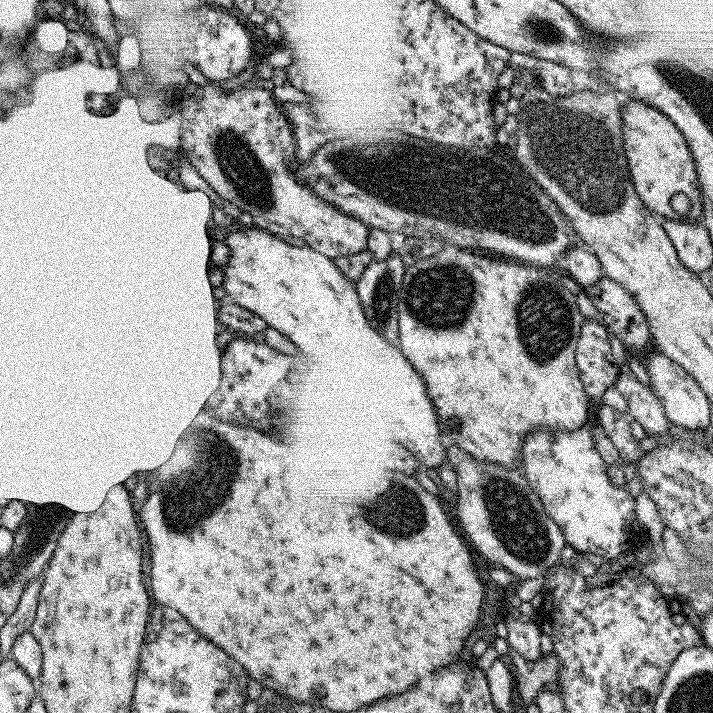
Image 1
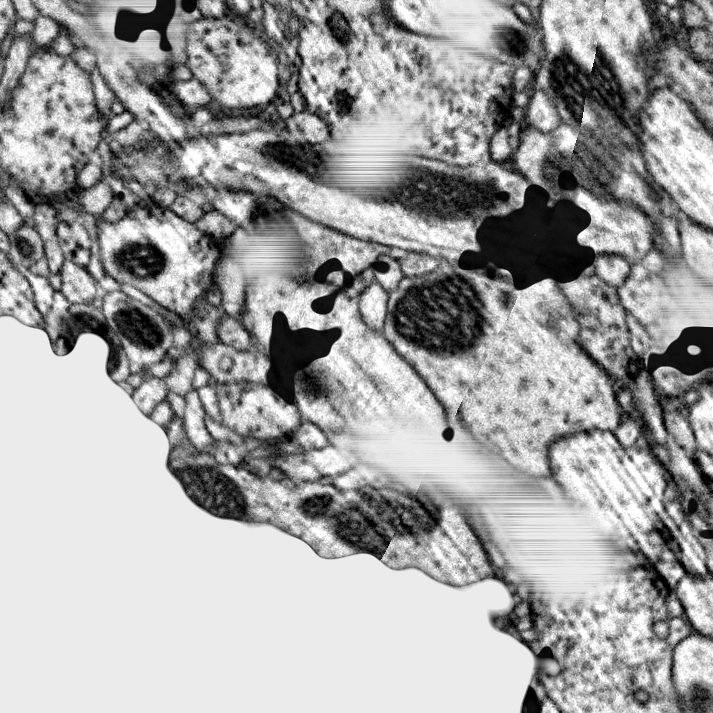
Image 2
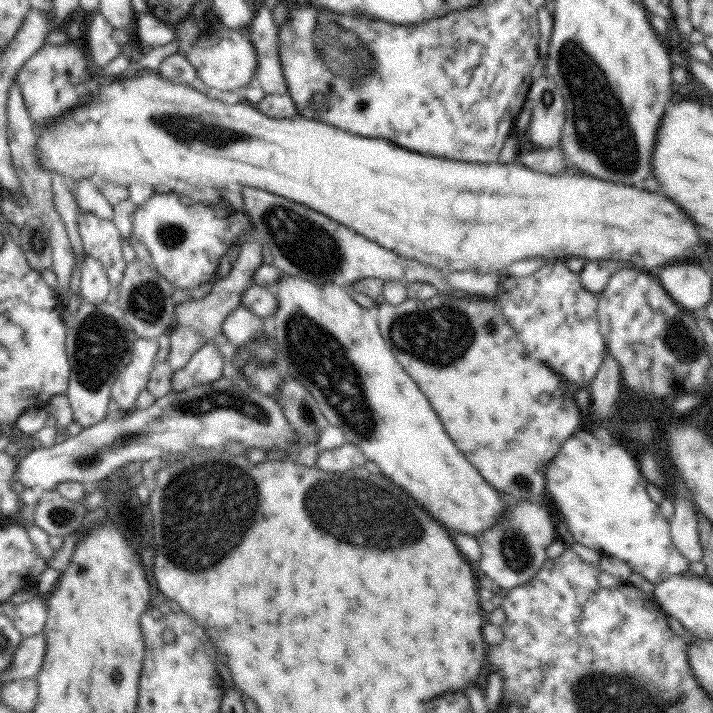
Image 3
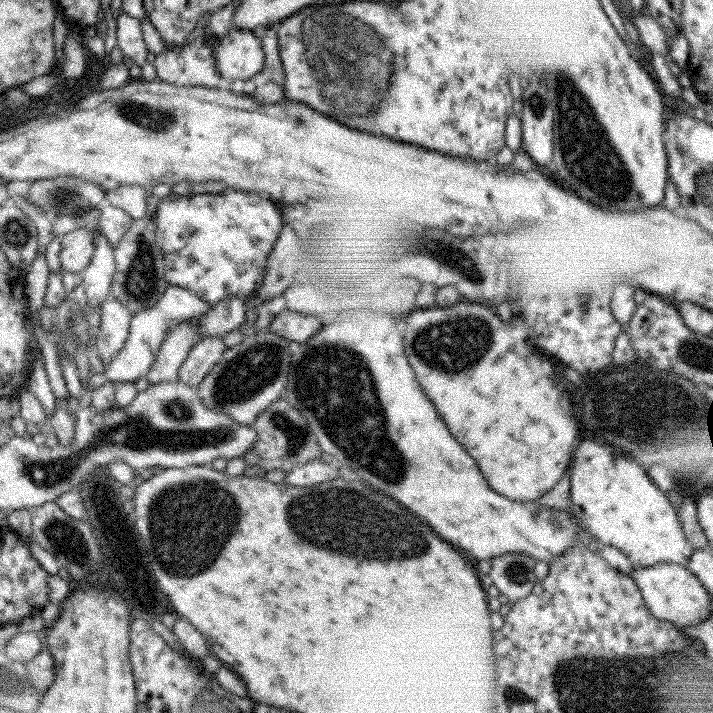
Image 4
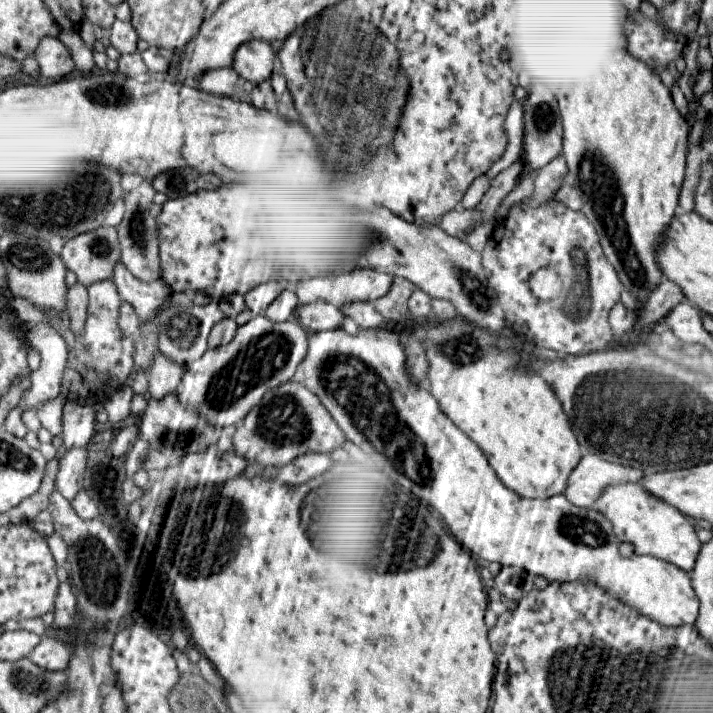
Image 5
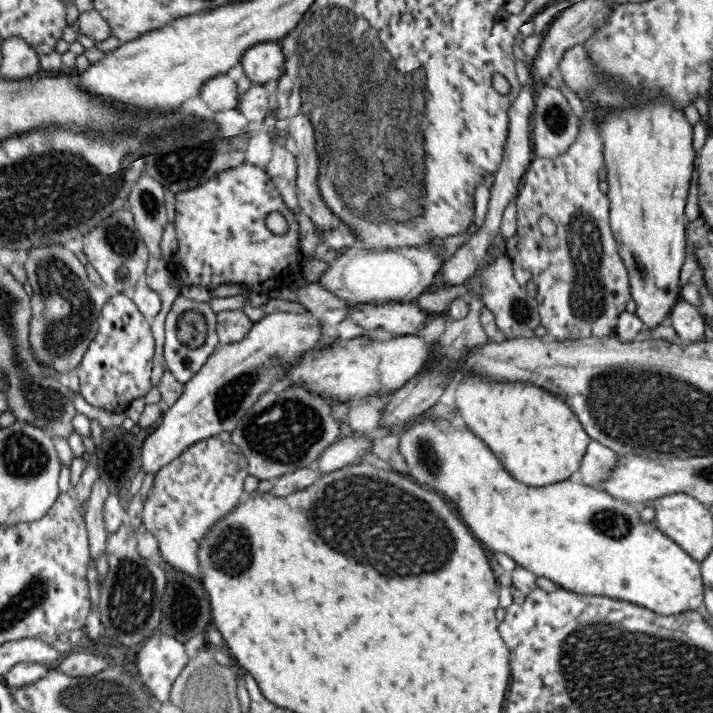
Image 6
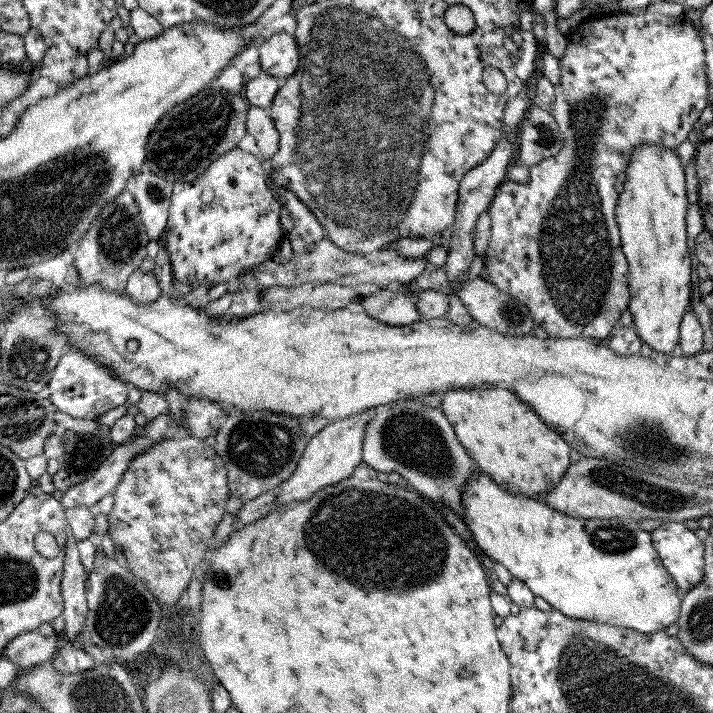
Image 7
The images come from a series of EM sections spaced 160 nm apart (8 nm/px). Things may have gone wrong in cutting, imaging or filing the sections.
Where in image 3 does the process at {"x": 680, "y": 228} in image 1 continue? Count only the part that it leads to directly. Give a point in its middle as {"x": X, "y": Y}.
{"x": 688, "y": 283}

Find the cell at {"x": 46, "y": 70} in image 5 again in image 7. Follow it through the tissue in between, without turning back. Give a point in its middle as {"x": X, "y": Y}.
{"x": 62, "y": 62}

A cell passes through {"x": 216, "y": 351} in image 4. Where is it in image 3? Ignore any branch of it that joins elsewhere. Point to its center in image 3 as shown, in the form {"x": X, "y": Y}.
{"x": 207, "y": 364}

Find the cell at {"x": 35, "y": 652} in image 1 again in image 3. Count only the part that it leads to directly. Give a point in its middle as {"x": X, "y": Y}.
{"x": 29, "y": 617}

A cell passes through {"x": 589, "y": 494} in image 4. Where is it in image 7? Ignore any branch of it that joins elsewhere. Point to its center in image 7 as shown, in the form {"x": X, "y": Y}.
{"x": 679, "y": 549}

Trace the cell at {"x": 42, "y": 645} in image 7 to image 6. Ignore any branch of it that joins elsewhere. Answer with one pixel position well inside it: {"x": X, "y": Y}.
{"x": 0, "y": 659}

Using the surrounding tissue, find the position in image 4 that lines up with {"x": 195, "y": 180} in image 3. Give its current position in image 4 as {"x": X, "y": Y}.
{"x": 202, "y": 181}

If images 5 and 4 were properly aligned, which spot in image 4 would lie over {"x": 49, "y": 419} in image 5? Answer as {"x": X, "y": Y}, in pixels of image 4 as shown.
{"x": 38, "y": 415}

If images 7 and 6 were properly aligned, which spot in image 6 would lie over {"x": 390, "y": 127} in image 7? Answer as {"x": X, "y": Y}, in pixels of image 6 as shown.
{"x": 402, "y": 128}

